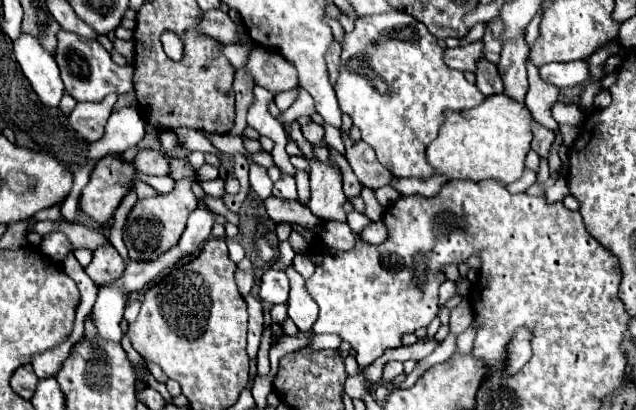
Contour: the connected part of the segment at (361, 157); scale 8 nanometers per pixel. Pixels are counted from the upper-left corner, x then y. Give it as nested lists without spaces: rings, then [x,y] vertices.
[[[342,132],[342,140],[346,146],[346,158],[356,174],[356,178],[362,182],[362,186],[368,186],[372,190],[386,186],[390,182],[390,172],[382,164],[378,164],[378,158],[374,156],[374,150],[364,142],[354,142],[348,132]]]

